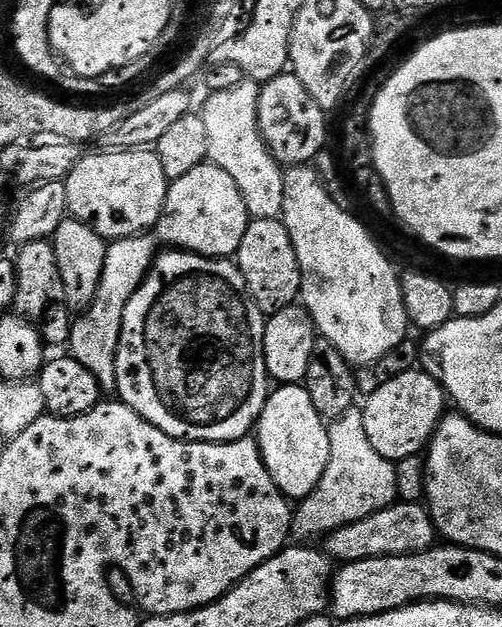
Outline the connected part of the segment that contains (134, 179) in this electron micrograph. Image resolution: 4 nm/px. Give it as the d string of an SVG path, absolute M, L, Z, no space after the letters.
M145 148L101 151L83 155L66 177L69 215L91 224L107 242L149 233L160 218L168 187L157 151Z

